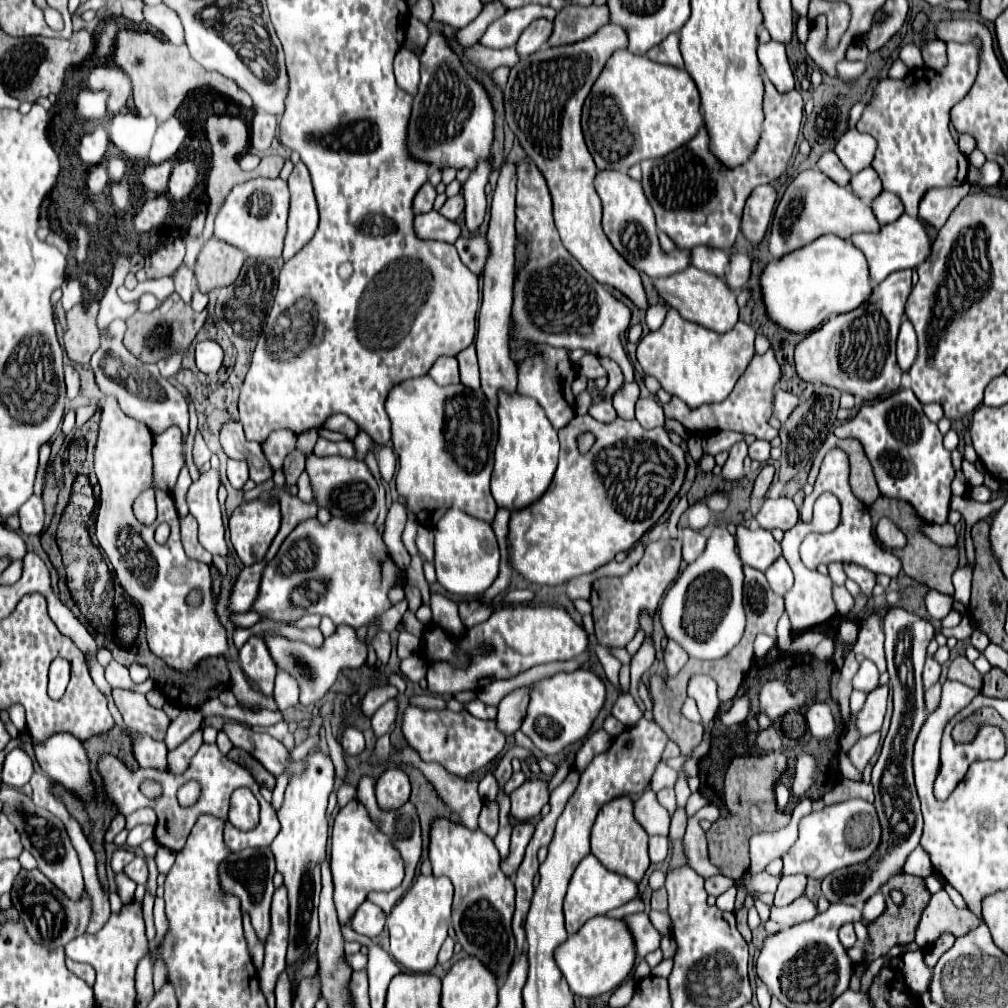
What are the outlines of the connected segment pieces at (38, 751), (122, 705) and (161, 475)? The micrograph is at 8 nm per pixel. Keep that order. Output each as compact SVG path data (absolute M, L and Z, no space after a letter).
M69 733L49 735L43 741L33 741L33 751L39 767L49 779L61 783L83 801L93 795L89 759L77 737Z
M115 689L113 691L115 705L123 717L123 723L139 731L143 735L153 737L155 741L163 741L167 727L171 719L165 715L163 709L155 709L147 703L145 695L135 693L135 691L125 691L125 689Z
M177 427L165 429L165 433L155 437L153 443L153 463L155 463L155 485L165 491L173 491L179 471L185 465L183 435Z

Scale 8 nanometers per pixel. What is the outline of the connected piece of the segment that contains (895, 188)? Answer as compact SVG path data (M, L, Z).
M971 39L969 43L947 43L947 63L943 69L935 71L935 69L919 67L919 69L911 69L905 79L891 79L891 77L879 79L877 85L873 87L871 101L865 105L863 115L857 121L857 131L871 133L877 141L877 151L871 167L877 171L883 189L897 193L897 197L905 205L905 213L911 217L917 217L919 201L929 189L961 185L967 177L969 161L959 151L957 143L951 137L949 111L971 89L971 83L977 77L979 57L981 57L981 43L977 43L977 39Z

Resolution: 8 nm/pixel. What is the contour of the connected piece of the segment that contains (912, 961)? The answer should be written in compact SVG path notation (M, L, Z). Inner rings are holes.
M903 951L901 959L905 963L903 977L907 981L909 991L917 997L927 991L927 985L931 981L931 969L923 965L923 953L921 951Z

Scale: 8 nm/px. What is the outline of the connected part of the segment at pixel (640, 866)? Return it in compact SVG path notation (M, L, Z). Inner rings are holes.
M619 797L609 801L597 815L593 831L591 831L591 853L613 873L625 875L627 879L641 883L645 871L649 869L647 855L647 833L633 819L633 801L629 797Z

